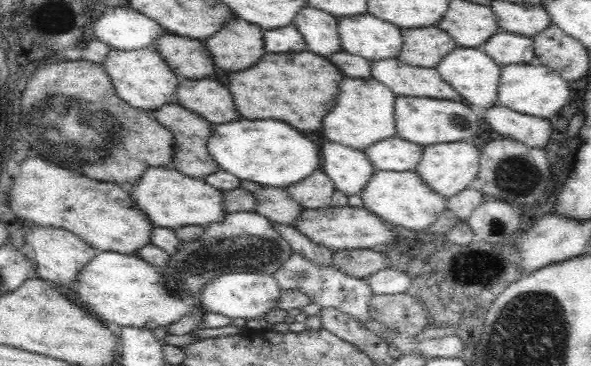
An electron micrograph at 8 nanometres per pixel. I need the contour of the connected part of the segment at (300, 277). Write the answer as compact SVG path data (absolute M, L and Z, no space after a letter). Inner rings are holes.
M295 251L287 260L281 261L278 265L279 268L272 274L272 277L279 288L298 290L305 294L311 303L341 310L361 321L363 325L370 321L370 316L367 314L367 301L373 294L364 279L347 276L333 266L327 267L313 263L309 261L309 258Z

